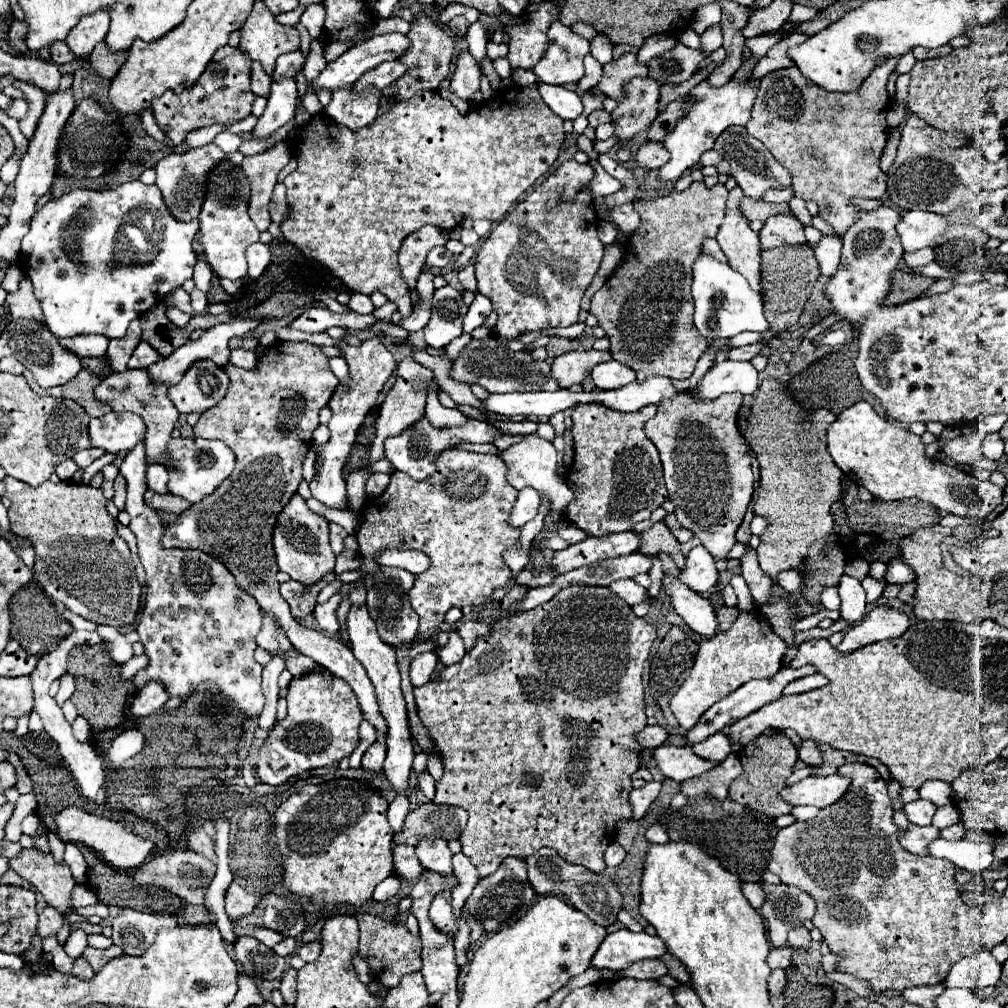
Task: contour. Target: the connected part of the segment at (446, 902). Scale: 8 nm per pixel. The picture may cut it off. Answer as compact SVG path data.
M444 892L438 896L430 906L430 918L442 932L448 932L454 936L454 916L450 914L450 894Z

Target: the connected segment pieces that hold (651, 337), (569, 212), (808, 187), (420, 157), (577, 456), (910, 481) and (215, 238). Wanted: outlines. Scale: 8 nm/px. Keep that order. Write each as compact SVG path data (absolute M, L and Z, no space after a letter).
M692 182L692 186L684 192L674 190L658 198L634 200L634 210L640 214L640 226L634 234L628 236L622 264L594 294L590 312L598 318L600 328L608 332L608 340L612 344L612 358L630 366L638 374L638 380L650 374L686 380L692 376L700 354L708 346L708 340L702 340L702 336L698 336L698 330L692 324L692 264L702 250L702 242L706 238L716 238L718 234L718 228L726 214L726 194L728 190L724 184L708 188L704 182Z
M564 162L494 226L476 254L478 292L492 302L498 314L492 332L502 342L516 340L526 332L578 322L580 300L604 254L604 244L596 234L598 218L588 188L592 178L594 168L590 164Z
M898 58L886 60L864 80L858 92L846 92L846 94L830 94L822 90L806 76L802 76L802 72L796 66L770 72L760 80L758 96L752 108L752 118L744 126L746 132L758 138L774 154L774 158L790 172L794 196L802 200L814 200L820 208L824 208L822 218L830 226L834 226L838 236L842 236L850 228L850 224L854 224L860 212L858 208L850 206L852 196L880 198L886 192L886 174L880 170L878 160L882 156L888 138L886 112L892 106L892 100L886 94L886 82L888 76L894 72L896 62Z
M418 16L412 22L408 36L412 46L400 62L410 66L410 72L398 78L396 98L382 98L382 108L372 124L352 132L350 128L330 120L326 114L316 114L316 118L308 124L298 126L298 136L292 140L298 168L286 178L288 218L280 224L284 238L290 240L306 258L326 266L332 276L342 280L350 294L358 292L370 296L374 292L382 292L388 300L398 302L402 316L412 312L410 288L398 266L402 240L412 232L418 232L424 224L440 230L454 230L466 218L498 222L508 214L518 196L530 190L536 180L548 172L564 142L564 120L544 104L538 84L528 88L518 84L512 88L500 88L494 98L470 108L464 116L438 92L426 92L438 90L438 84L450 74L454 40L428 16Z
M596 404L574 408L574 462L566 474L566 484L574 492L574 500L564 510L564 518L588 536L634 530L640 520L646 520L668 498L658 450L642 432L642 424L654 414L656 408L632 414L620 414Z
M856 402L846 408L828 428L828 452L834 464L852 480L864 486L874 498L890 502L904 498L920 498L938 510L956 516L988 518L1002 504L1004 488L982 482L972 474L924 456L920 436L900 428L894 420L878 416L868 402Z
M224 160L220 168L214 168L214 172L210 174L210 188L206 190L206 200L200 212L200 232L206 262L220 278L244 278L248 274L244 252L250 244L260 240L260 232L246 212L248 192L250 190L246 184L246 176L242 176L240 166L232 166L228 160Z

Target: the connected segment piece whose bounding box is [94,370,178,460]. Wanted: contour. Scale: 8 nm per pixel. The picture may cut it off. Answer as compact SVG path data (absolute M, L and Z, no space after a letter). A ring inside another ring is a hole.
M128 370L120 374L110 374L108 378L102 380L102 384L94 390L98 400L104 404L110 404L112 410L116 412L134 412L140 414L146 420L148 432L146 432L146 456L150 460L156 460L164 450L170 440L170 434L176 426L178 420L178 410L174 408L172 400L168 398L168 386L160 384L156 386L148 374L148 370Z

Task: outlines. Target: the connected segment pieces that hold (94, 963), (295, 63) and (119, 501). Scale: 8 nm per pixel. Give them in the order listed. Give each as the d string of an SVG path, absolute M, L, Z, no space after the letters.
M88 946L84 950L84 956L82 958L86 958L90 962L90 966L94 968L94 972L100 972L108 960L112 960L116 956L122 956L122 954L124 954L124 950L118 948L118 946L110 946L108 950L96 950L96 948L90 948Z
M290 52L286 56L280 56L276 60L276 70L272 74L274 80L280 80L282 76L290 76L294 78L296 72L304 66L304 58L302 58L302 52Z
M118 474L114 480L114 504L120 510L124 510L124 500L126 500L126 480L122 474Z

